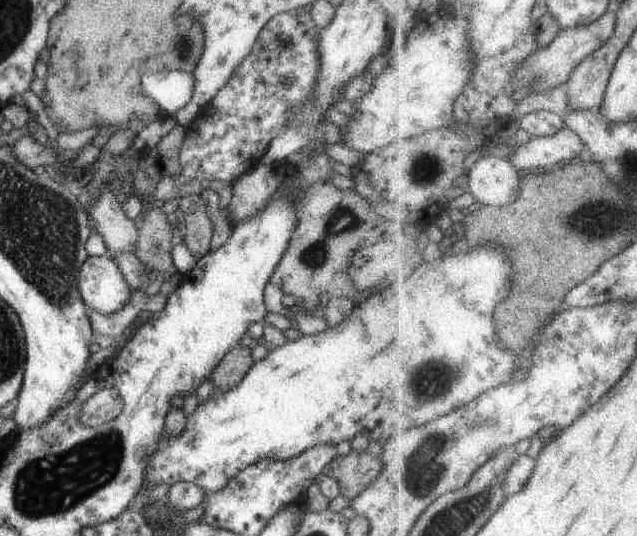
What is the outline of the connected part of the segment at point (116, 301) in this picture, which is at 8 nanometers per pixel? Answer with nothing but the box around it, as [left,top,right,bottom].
[77,256,133,316]

